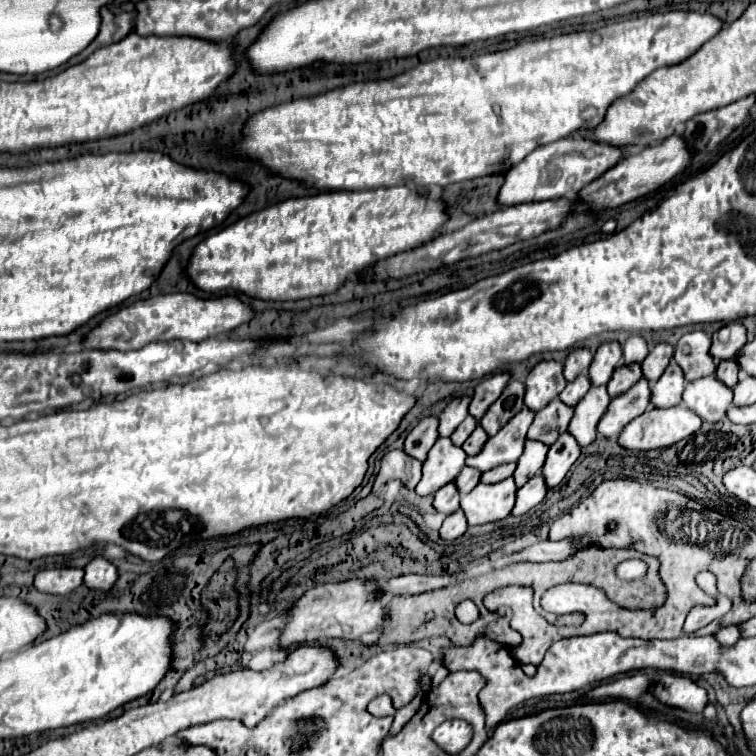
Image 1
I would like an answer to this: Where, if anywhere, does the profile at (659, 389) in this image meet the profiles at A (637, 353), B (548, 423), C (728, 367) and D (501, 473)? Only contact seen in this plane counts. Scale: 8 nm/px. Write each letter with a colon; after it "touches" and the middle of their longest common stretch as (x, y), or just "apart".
A: apart
B: apart
C: apart
D: apart

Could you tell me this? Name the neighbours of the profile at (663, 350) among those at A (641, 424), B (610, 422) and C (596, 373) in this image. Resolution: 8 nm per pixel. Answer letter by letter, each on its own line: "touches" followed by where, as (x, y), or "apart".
A: apart
B: touches (647, 381)
C: apart

